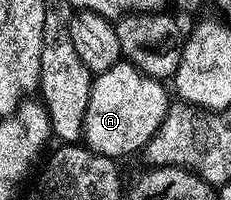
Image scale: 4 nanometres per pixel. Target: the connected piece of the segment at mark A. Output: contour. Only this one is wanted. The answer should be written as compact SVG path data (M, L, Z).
M119 61L107 71L97 72L90 84L88 109L82 126L85 146L115 161L121 160L121 155L130 155L133 151L141 152L147 141L156 133L156 129L160 129L166 111L172 105L172 99L166 96L166 87L167 84L163 80L154 79L143 71L139 71L133 63L125 61Z

